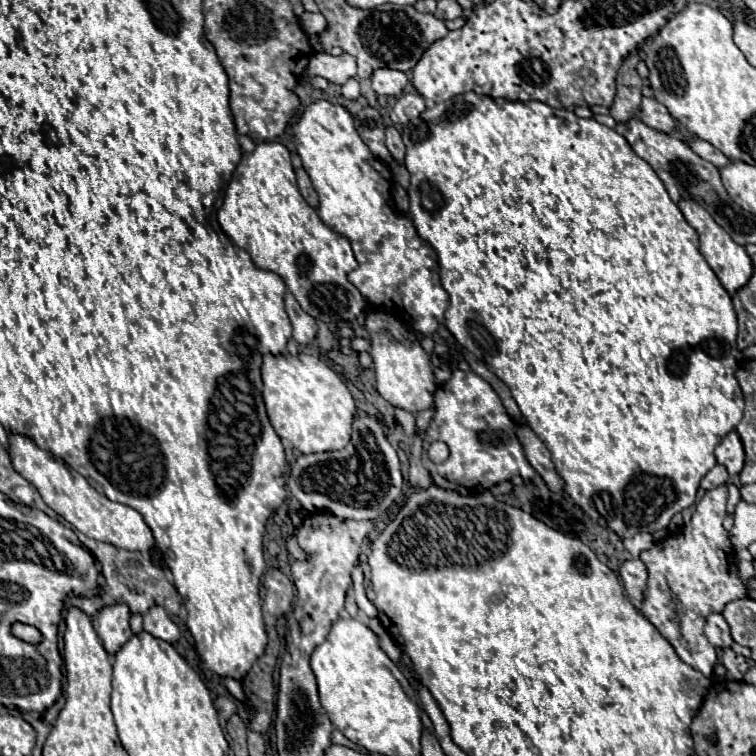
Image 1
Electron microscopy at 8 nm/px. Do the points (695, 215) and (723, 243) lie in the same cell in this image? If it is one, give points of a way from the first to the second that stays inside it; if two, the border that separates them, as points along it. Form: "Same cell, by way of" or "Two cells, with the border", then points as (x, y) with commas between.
Same cell, by way of (704, 217)

